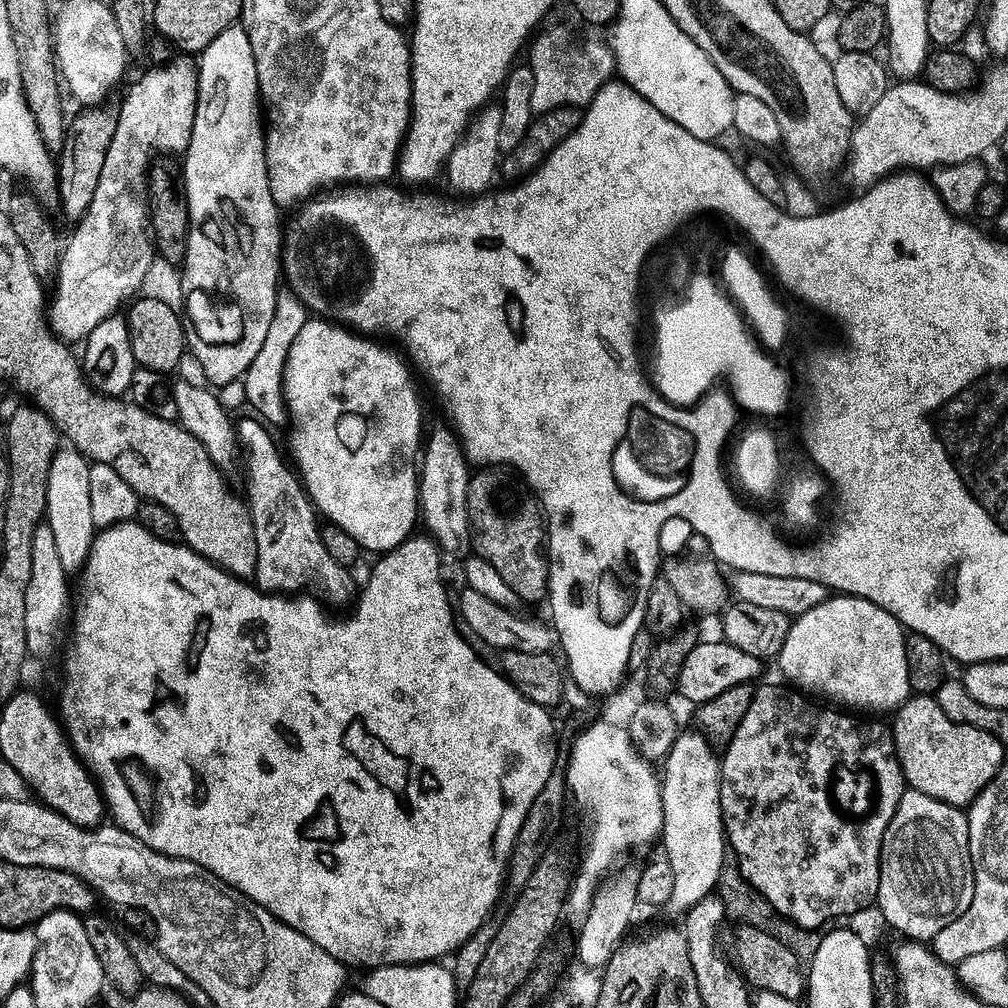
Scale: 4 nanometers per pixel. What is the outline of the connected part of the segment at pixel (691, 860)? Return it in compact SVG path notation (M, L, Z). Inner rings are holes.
M683 731L665 759L666 774L662 776L664 826L661 832L664 856L674 874L674 891L665 904L665 913L682 918L690 909L704 901L719 887L721 874L728 862L727 833L724 831L724 815L721 810L721 759L703 733Z

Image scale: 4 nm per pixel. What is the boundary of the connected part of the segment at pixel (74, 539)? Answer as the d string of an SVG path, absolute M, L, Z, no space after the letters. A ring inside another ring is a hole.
M57 451L50 466L48 482L48 511L46 523L53 528L58 555L68 574L79 573L88 559L98 529L90 507L90 470L92 464L78 451Z

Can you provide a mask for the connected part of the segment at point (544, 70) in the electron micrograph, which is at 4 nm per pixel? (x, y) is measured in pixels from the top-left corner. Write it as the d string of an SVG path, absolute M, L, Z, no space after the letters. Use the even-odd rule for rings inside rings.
M552 28L543 32L530 44L530 67L534 74L533 113L544 116L559 108L587 109L593 98L617 75L615 54L607 43L579 40L568 28Z

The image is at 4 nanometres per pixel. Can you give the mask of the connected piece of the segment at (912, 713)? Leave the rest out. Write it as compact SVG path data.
M913 695L898 711L895 713L894 719L896 724L891 725L892 738L896 741L896 756L900 760L900 765L904 771L905 785L913 792L921 792L926 794L930 798L934 798L938 802L943 804L951 804L953 808L959 808L961 810L967 809L973 804L982 793L984 793L988 787L992 784L992 780L1000 773L1000 767L1006 762L1006 745L1002 742L998 742L998 738L994 738L994 734L986 734L986 730L978 730L974 726L966 726L965 724L955 724L950 722L950 718L946 718L946 714L942 714L942 706L938 706L935 695L933 696L919 696Z

